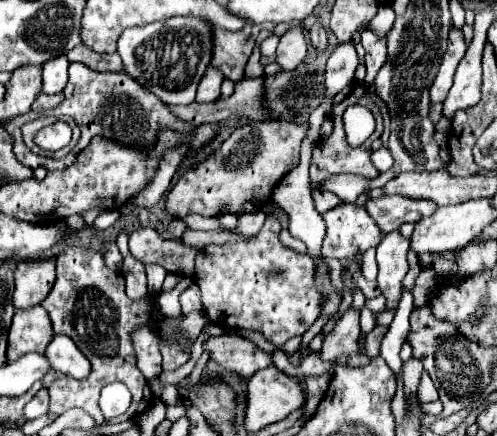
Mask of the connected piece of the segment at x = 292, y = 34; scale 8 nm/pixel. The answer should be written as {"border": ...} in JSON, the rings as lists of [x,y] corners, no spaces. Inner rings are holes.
{"border":[[[300,27],[288,29],[278,43],[276,49],[276,61],[282,65],[282,69],[296,69],[296,65],[306,57],[306,37]]]}

